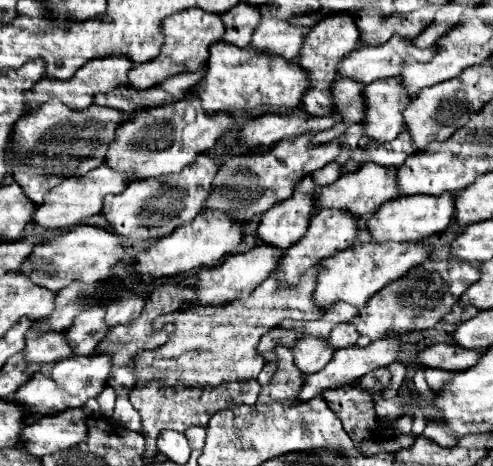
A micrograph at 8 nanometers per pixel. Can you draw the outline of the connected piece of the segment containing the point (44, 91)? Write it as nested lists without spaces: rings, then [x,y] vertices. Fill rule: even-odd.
[[[124,56],[118,58],[100,58],[100,60],[88,60],[84,68],[80,68],[70,80],[56,80],[56,78],[42,78],[32,90],[30,90],[30,100],[32,102],[44,102],[50,98],[58,98],[72,110],[84,110],[94,102],[94,96],[98,92],[110,92],[116,86],[126,86],[128,84],[128,72],[134,68],[134,62]]]

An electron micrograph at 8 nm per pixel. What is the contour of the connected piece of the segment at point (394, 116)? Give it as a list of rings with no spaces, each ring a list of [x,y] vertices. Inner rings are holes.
[[[386,78],[376,80],[366,86],[366,136],[376,142],[388,142],[394,140],[404,128],[404,108],[412,102],[412,98],[406,94],[400,78]]]

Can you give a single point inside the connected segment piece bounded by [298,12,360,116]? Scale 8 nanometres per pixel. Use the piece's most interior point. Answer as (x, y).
(327, 43)

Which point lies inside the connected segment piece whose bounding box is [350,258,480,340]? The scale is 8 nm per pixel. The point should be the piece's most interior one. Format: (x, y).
(418, 301)

